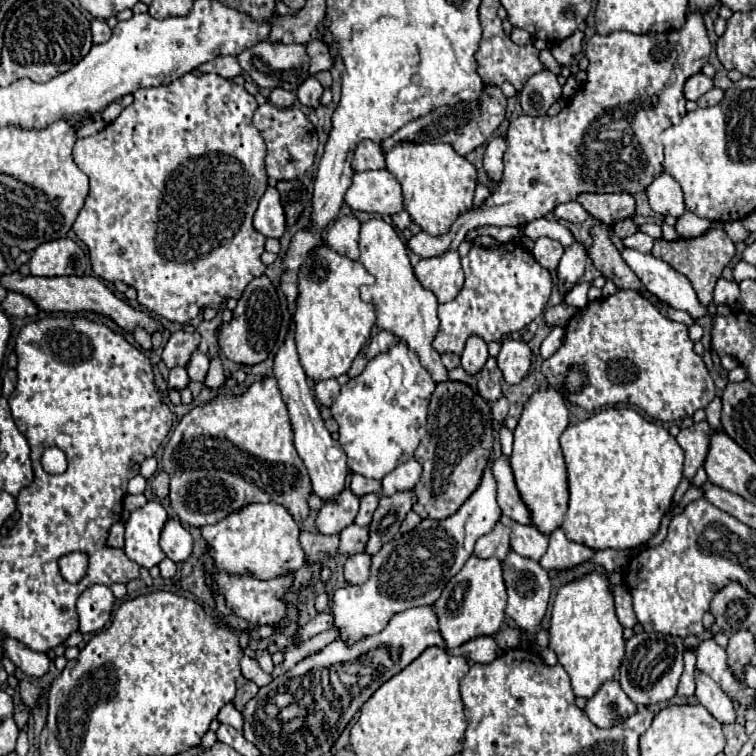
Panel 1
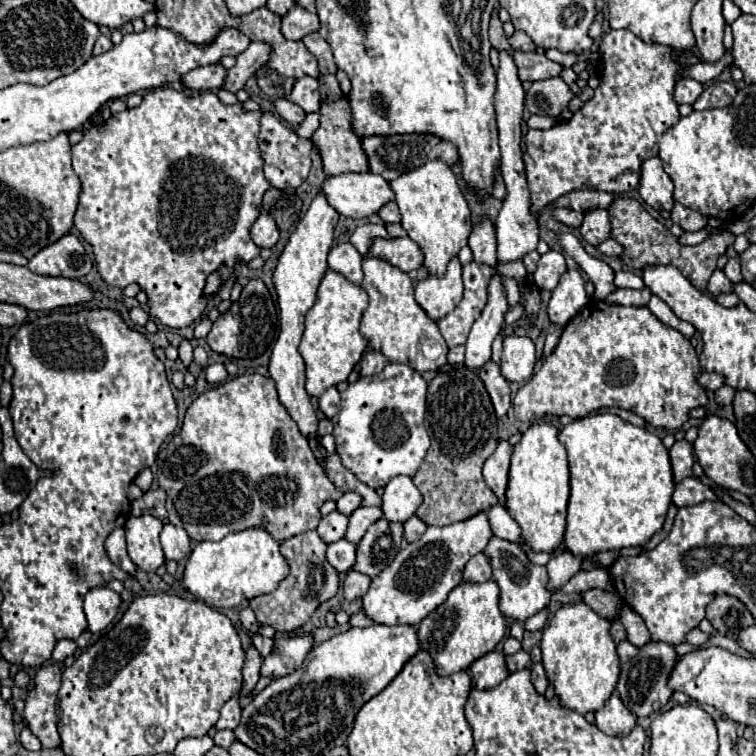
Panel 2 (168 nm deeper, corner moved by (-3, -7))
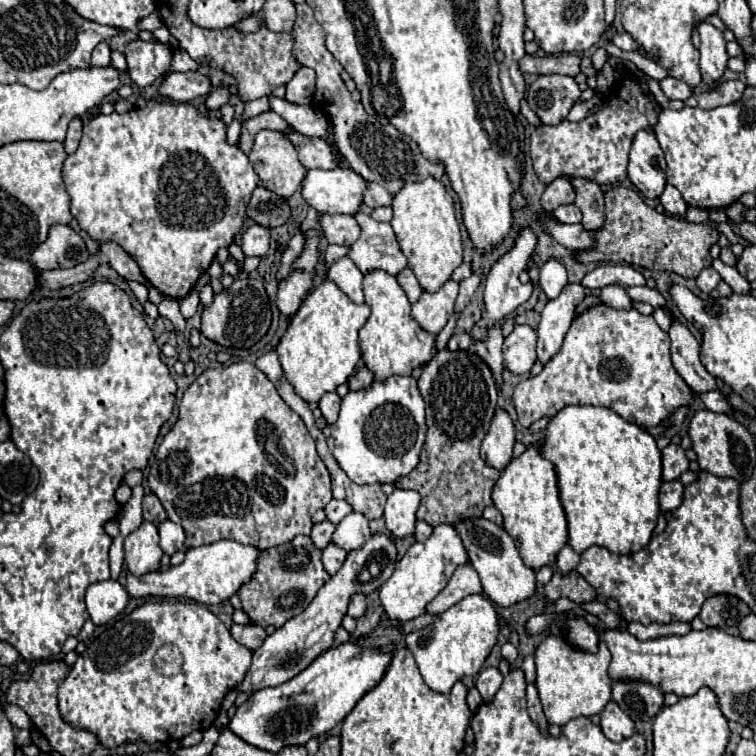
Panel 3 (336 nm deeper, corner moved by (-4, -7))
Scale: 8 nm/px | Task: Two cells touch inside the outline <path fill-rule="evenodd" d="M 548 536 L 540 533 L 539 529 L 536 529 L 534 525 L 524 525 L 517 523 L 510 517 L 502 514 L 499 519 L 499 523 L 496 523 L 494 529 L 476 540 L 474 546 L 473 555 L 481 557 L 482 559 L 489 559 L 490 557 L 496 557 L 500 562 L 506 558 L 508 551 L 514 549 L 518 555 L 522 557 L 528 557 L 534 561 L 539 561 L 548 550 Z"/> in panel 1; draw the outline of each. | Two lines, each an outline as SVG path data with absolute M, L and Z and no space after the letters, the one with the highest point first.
M503 514L499 522L511 530L511 549L514 549L518 555L539 561L548 550L548 536L540 533L534 525L517 523Z
M501 522L496 523L494 529L476 540L473 555L482 559L496 557L500 562L506 558L511 549L511 530Z

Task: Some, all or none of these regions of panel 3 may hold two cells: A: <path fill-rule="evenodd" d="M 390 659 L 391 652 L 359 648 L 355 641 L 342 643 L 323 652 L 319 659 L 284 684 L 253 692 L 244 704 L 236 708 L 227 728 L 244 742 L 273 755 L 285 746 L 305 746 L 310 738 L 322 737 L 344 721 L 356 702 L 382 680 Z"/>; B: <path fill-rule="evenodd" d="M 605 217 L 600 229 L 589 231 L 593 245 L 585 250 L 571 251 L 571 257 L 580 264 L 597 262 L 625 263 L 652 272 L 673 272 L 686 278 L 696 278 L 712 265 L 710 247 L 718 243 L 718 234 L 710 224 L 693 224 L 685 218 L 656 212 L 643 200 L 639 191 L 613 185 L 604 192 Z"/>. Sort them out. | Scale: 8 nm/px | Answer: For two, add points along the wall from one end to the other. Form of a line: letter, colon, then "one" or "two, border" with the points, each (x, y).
A: one
B: one

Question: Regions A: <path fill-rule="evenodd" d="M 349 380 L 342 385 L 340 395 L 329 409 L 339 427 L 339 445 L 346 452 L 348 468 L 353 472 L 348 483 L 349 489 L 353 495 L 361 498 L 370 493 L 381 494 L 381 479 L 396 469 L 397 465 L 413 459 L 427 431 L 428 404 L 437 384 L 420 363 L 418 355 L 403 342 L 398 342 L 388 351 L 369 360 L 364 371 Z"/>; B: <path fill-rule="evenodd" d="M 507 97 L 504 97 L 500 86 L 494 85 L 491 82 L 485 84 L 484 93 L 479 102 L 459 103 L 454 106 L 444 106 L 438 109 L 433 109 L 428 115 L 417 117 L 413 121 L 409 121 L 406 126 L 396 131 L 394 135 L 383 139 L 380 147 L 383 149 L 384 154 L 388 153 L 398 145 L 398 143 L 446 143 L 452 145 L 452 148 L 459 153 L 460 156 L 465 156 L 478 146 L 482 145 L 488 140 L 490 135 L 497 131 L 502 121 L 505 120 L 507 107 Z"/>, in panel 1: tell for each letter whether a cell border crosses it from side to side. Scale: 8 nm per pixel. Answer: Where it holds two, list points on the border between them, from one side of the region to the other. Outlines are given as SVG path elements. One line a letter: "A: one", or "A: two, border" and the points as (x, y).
A: two, border (353, 473), (362, 474), (368, 478), (380, 481)
B: one

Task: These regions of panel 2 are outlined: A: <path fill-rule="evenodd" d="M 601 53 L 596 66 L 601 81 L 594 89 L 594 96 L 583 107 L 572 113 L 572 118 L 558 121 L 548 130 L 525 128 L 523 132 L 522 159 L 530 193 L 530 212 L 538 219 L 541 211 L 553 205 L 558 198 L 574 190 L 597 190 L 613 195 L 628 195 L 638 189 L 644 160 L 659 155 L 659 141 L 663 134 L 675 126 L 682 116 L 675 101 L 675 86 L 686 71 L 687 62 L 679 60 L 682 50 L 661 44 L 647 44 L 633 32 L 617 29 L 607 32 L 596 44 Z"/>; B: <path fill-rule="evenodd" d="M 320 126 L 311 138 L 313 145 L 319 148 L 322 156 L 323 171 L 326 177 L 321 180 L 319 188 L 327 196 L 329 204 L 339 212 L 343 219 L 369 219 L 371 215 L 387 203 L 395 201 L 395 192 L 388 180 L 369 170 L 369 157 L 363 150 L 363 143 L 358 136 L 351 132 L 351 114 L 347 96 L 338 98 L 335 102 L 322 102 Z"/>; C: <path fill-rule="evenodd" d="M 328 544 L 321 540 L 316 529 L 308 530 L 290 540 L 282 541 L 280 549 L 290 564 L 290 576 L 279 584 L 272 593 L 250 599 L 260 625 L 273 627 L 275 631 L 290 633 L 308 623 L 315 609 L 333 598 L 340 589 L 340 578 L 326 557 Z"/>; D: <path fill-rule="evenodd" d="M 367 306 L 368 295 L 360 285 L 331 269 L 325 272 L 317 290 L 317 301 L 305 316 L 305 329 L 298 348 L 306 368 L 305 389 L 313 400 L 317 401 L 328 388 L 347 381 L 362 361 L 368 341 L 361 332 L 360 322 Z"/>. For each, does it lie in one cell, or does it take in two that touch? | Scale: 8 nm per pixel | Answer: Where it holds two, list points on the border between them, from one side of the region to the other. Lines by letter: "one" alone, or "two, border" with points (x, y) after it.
A: one
B: two, border (370, 171), (351, 171), (326, 177)
C: one
D: one

